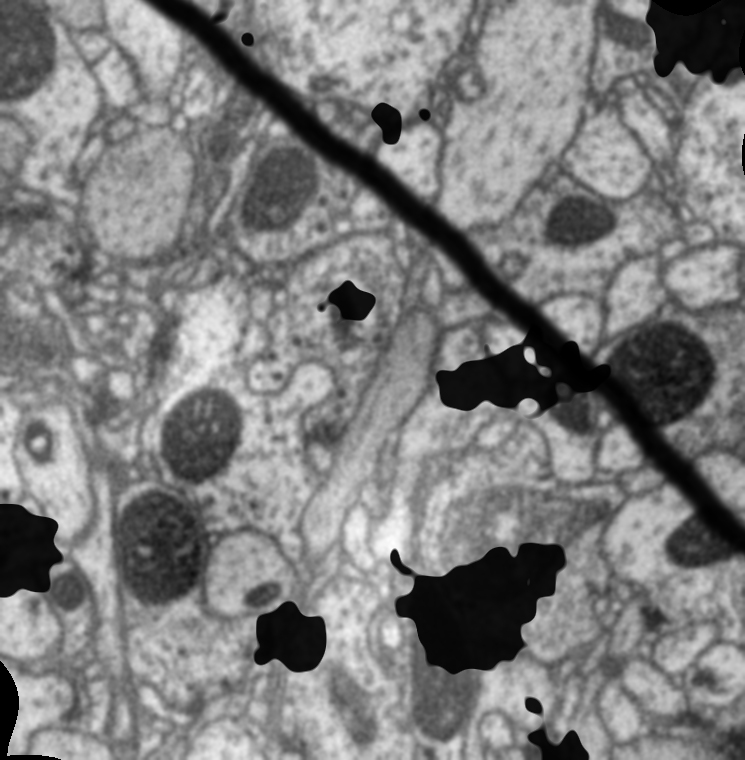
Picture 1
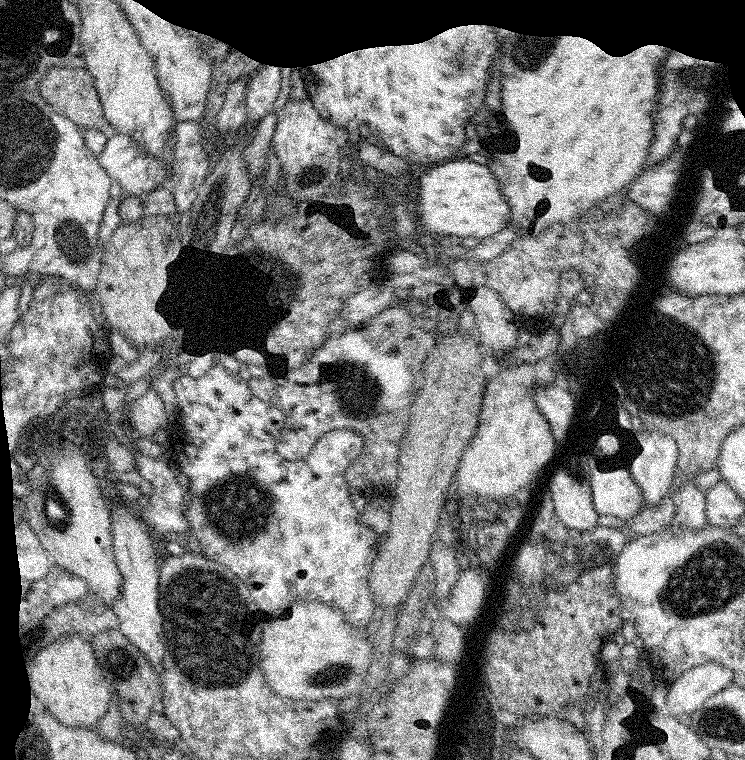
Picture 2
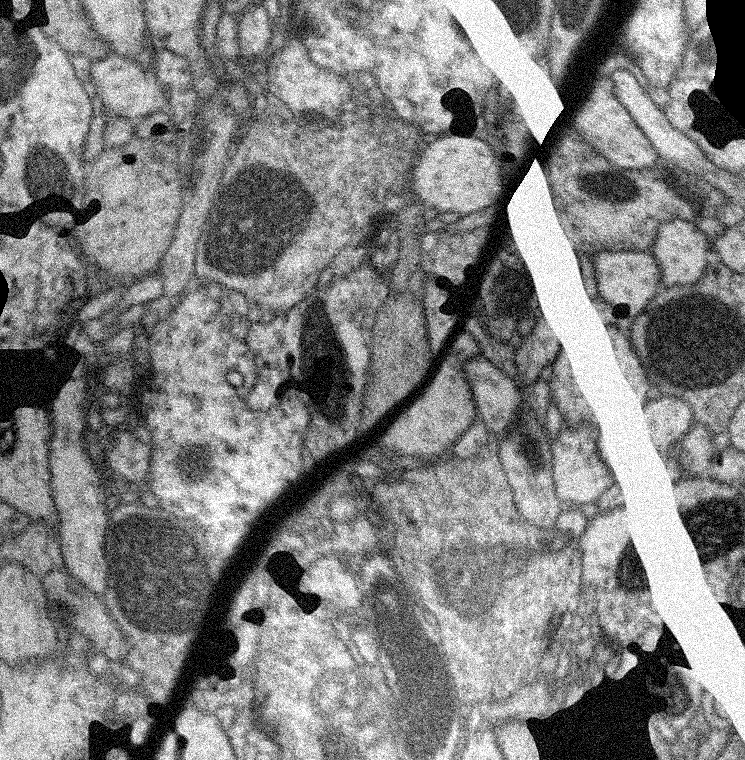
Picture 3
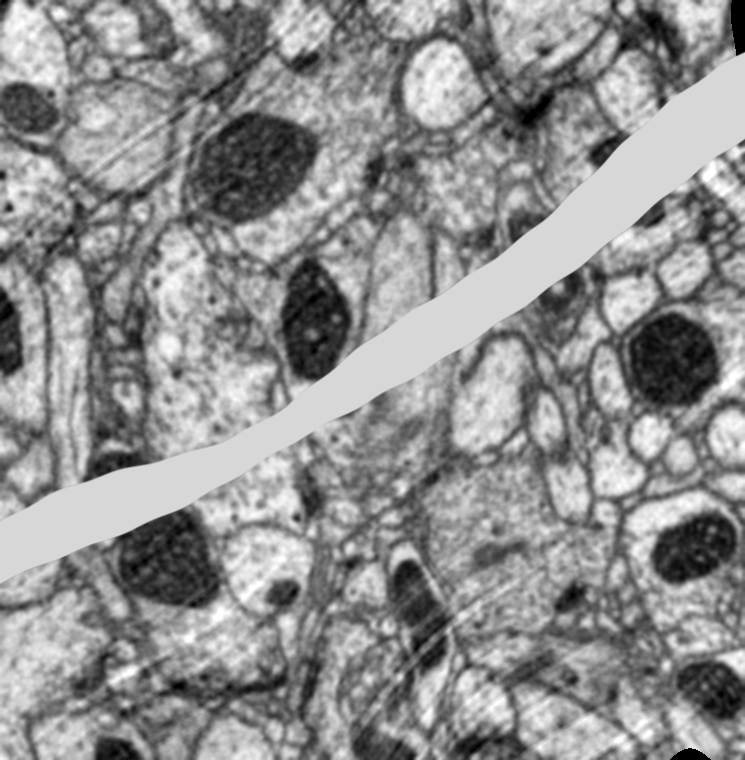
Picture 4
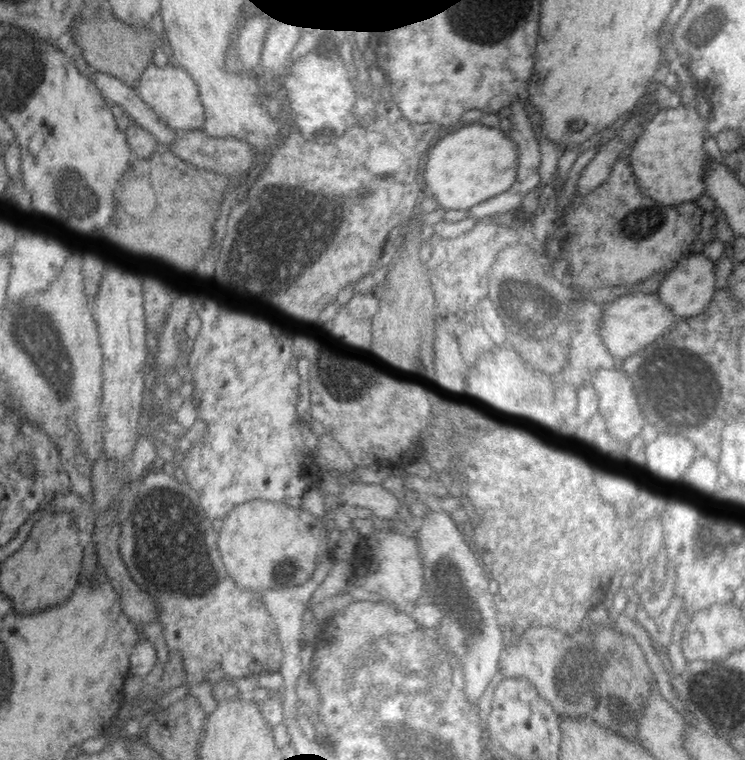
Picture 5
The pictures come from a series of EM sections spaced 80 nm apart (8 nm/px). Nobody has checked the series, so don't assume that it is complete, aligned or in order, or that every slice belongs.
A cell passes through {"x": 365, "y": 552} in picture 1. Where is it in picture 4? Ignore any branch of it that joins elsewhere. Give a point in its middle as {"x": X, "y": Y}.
{"x": 368, "y": 583}

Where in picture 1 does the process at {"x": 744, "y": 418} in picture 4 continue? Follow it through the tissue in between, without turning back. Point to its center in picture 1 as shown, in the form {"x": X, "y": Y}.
{"x": 717, "y": 481}

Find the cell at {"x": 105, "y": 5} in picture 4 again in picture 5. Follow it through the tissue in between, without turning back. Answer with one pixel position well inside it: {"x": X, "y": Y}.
{"x": 173, "y": 95}

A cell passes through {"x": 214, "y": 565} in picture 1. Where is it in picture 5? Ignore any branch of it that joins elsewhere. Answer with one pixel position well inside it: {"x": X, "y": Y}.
{"x": 262, "y": 545}

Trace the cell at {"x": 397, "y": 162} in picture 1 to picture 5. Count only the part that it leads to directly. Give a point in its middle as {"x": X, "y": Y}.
{"x": 469, "y": 166}

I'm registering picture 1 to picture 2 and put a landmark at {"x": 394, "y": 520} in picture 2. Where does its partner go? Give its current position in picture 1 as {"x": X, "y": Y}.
{"x": 339, "y": 465}

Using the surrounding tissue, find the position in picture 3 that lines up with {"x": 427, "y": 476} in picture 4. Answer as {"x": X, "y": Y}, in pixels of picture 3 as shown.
{"x": 387, "y": 464}

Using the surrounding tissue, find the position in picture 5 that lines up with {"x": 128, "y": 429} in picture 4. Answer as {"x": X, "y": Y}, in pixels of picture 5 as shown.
{"x": 166, "y": 456}

